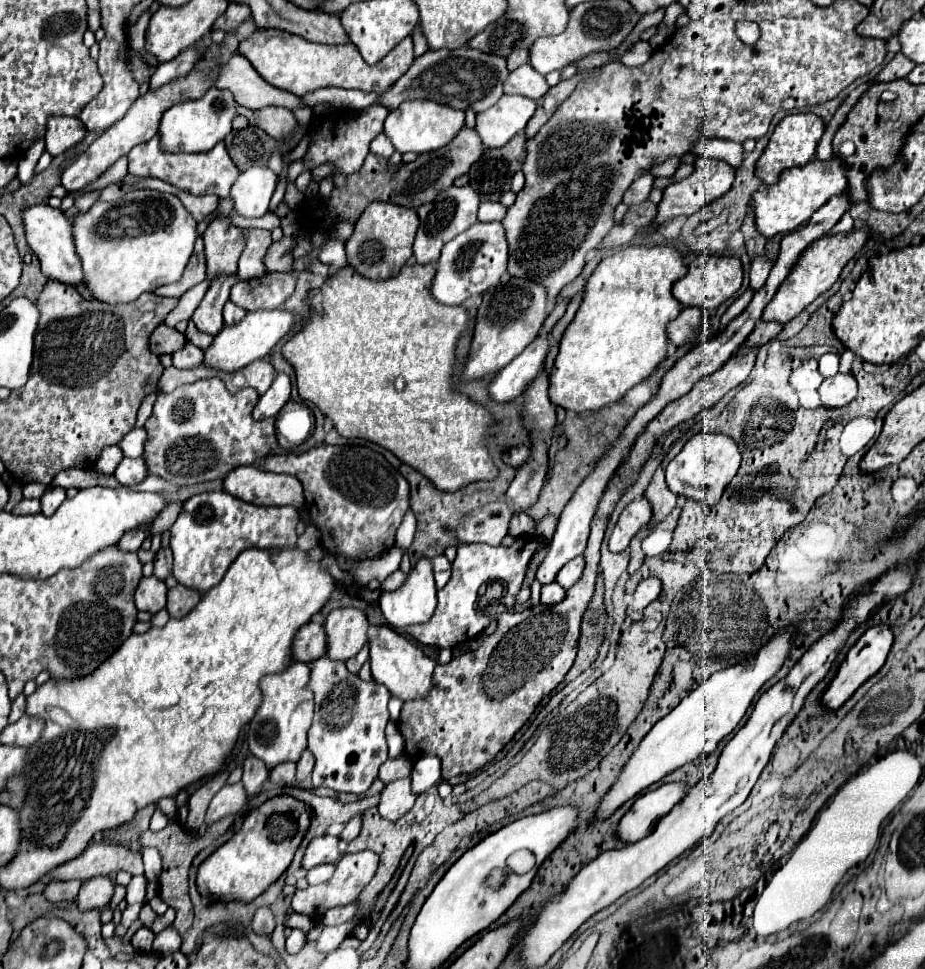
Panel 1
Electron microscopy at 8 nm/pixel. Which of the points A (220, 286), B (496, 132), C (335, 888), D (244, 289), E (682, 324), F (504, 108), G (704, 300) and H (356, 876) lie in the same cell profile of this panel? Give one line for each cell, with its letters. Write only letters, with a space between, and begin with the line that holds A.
A
B F
C H
D
E
G

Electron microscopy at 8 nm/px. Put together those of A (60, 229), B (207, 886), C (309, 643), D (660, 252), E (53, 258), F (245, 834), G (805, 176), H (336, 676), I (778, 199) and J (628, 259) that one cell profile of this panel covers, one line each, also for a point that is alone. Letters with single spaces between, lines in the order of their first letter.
A E
B F
C
D J
G I
H

